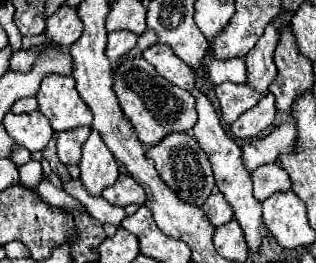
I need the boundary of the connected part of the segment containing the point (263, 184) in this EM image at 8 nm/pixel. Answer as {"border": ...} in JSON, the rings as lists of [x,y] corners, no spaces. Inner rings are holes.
{"border":[[[279,163],[257,167],[251,173],[251,179],[253,179],[253,193],[257,201],[265,201],[273,193],[283,193],[291,189],[289,175]]]}

